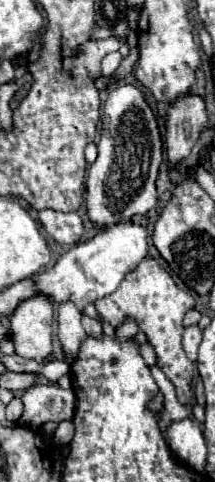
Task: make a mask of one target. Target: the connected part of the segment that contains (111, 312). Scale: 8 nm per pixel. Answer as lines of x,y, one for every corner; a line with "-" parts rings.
151,257
143,259
139,267
123,279
123,283
117,287
115,293
99,299
95,303
99,321
109,323
113,327
119,327
125,323
125,319
135,319
139,329
147,335
147,341
153,345
157,355
157,367
167,375
167,379
175,385
177,399
189,407
193,399
191,383
195,377
195,365
185,357
185,351
181,347
183,337
183,317
189,309
195,307
195,299
191,293
179,289
173,281
173,277

